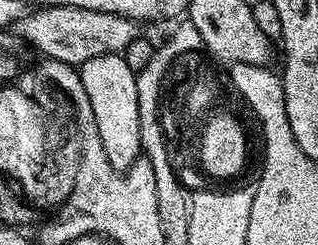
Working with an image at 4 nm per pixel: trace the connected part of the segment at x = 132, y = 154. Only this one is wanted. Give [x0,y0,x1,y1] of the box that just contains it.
[79,54,142,172]

